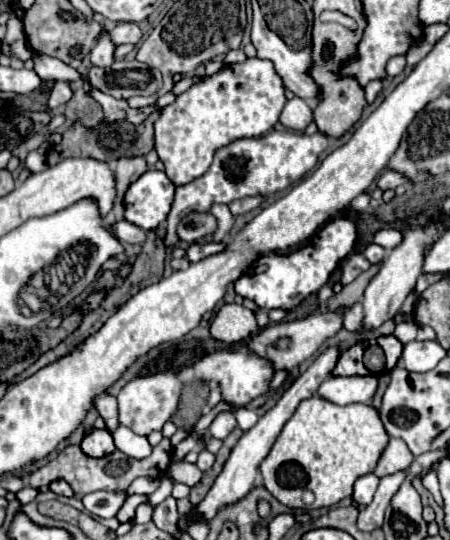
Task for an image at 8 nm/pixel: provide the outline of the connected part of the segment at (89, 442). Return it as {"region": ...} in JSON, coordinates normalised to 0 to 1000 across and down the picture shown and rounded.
{"region":[[[204,796],[200,804],[191,804],[178,830],[187,841],[196,841],[204,848],[227,848],[258,833],[258,826],[249,819],[249,804],[236,796]]]}

